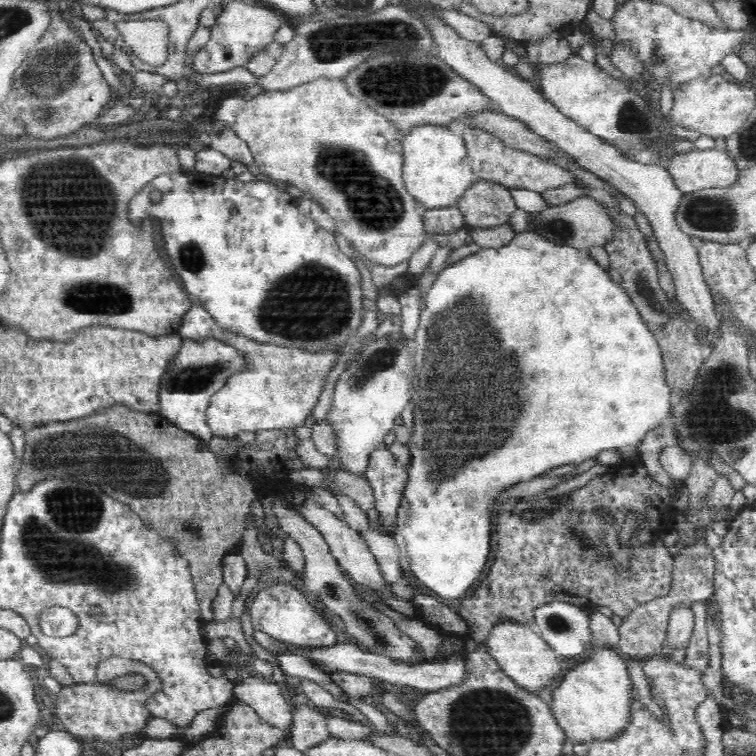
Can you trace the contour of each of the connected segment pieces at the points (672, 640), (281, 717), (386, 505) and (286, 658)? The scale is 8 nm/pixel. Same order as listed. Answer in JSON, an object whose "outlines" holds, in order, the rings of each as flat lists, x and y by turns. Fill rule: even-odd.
{"outlines":[[[676,606,670,614,667,626,667,638,663,647,663,654,672,657,674,650,687,648,695,620,690,606]],[[251,676,245,678,244,682,240,682,238,686,233,686,233,693,236,698,240,699,241,703,248,703,248,706,251,706,258,713,258,716,263,718,264,722,272,725,273,728,286,730,292,727,293,711,288,693,283,686,270,677,260,679,260,677]],[[380,448,371,454,364,476,372,487,375,509,379,514,375,527,382,533,393,534,408,473,388,448]],[[286,651,283,654,279,654,271,658,273,664,278,664,280,670,288,678,289,676,298,676,300,679,311,680,320,684,320,686,328,689,328,692,342,702,347,702,349,697,338,685,336,682,330,679,330,673,324,673,320,669,312,666,309,661,304,659,304,657,288,653]]]}

